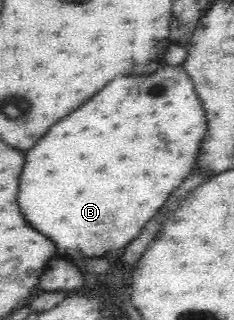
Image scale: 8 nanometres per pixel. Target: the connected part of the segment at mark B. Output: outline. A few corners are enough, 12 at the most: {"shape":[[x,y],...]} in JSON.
{"shape":[[182,65],[117,77],[27,153],[63,257],[139,235],[205,108]]}

